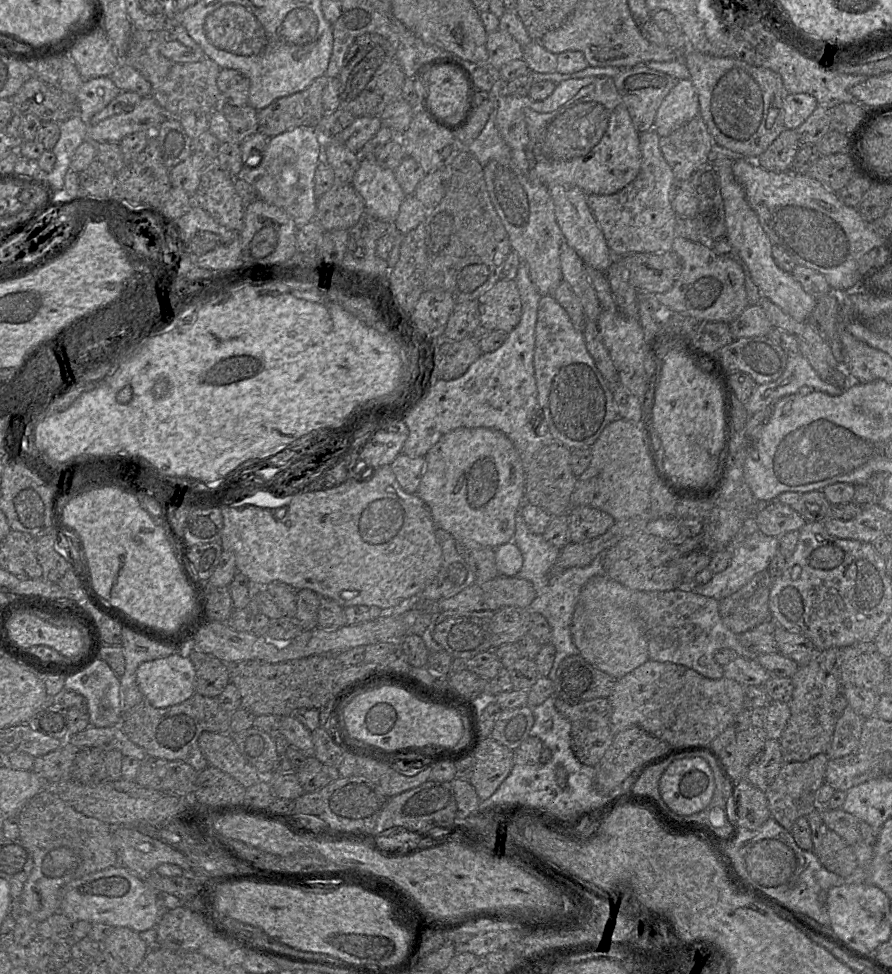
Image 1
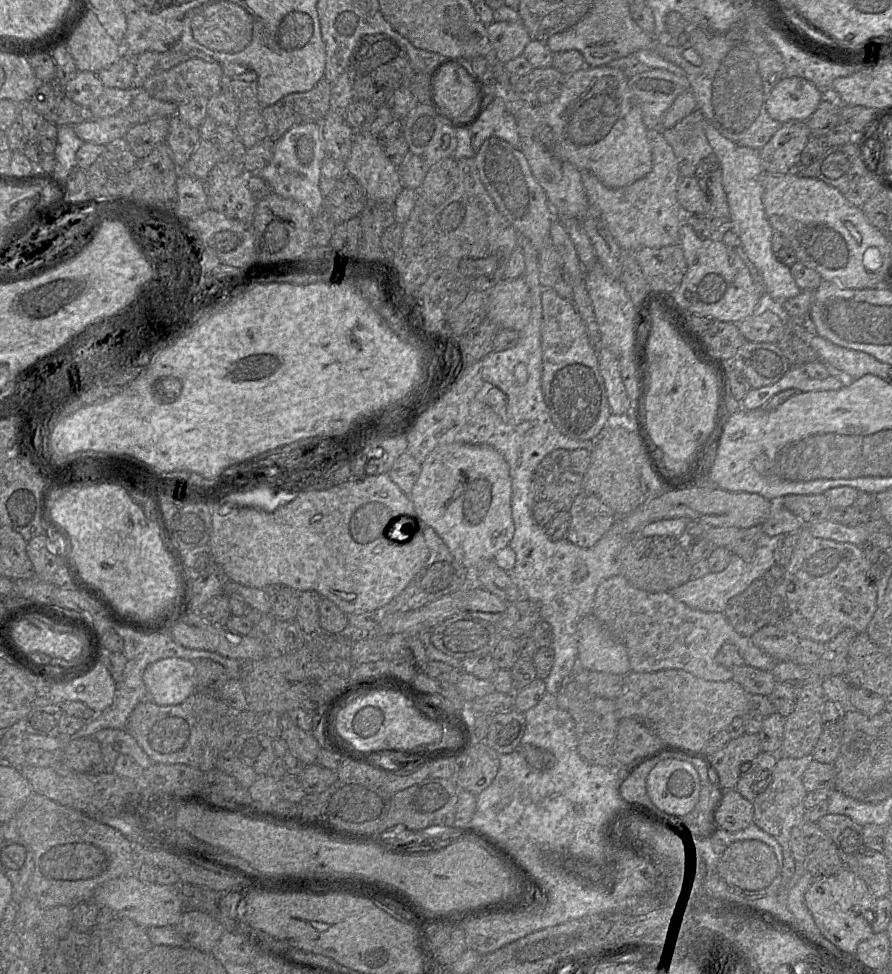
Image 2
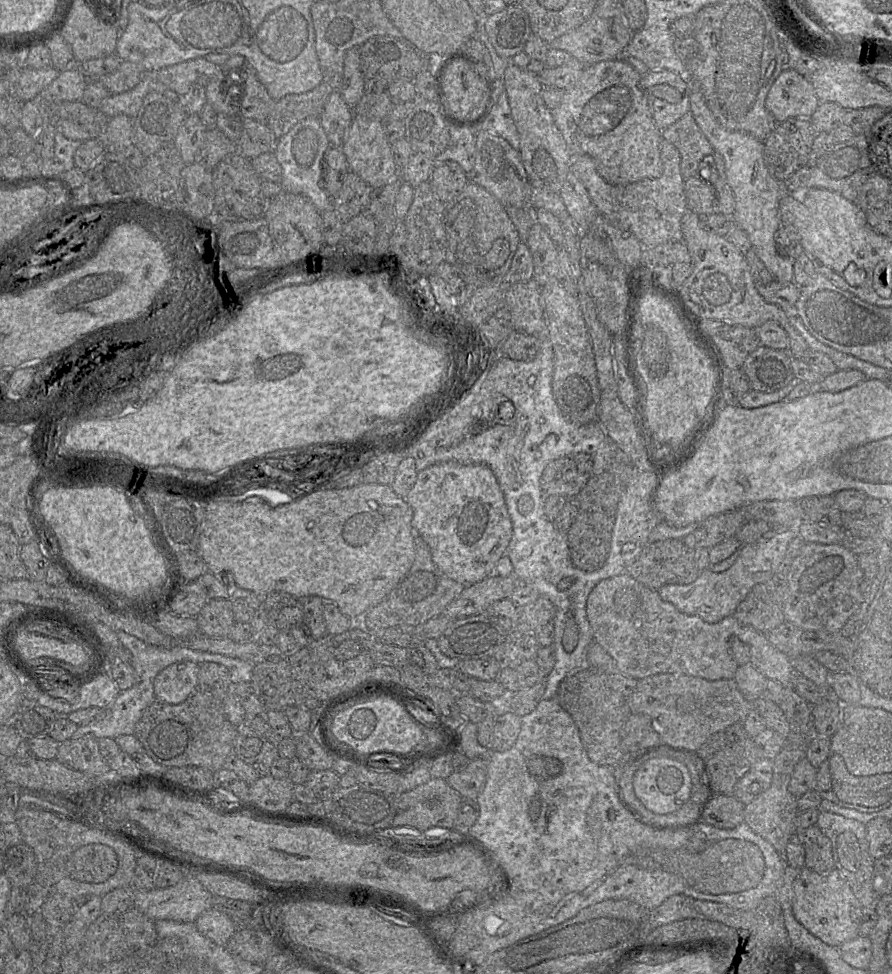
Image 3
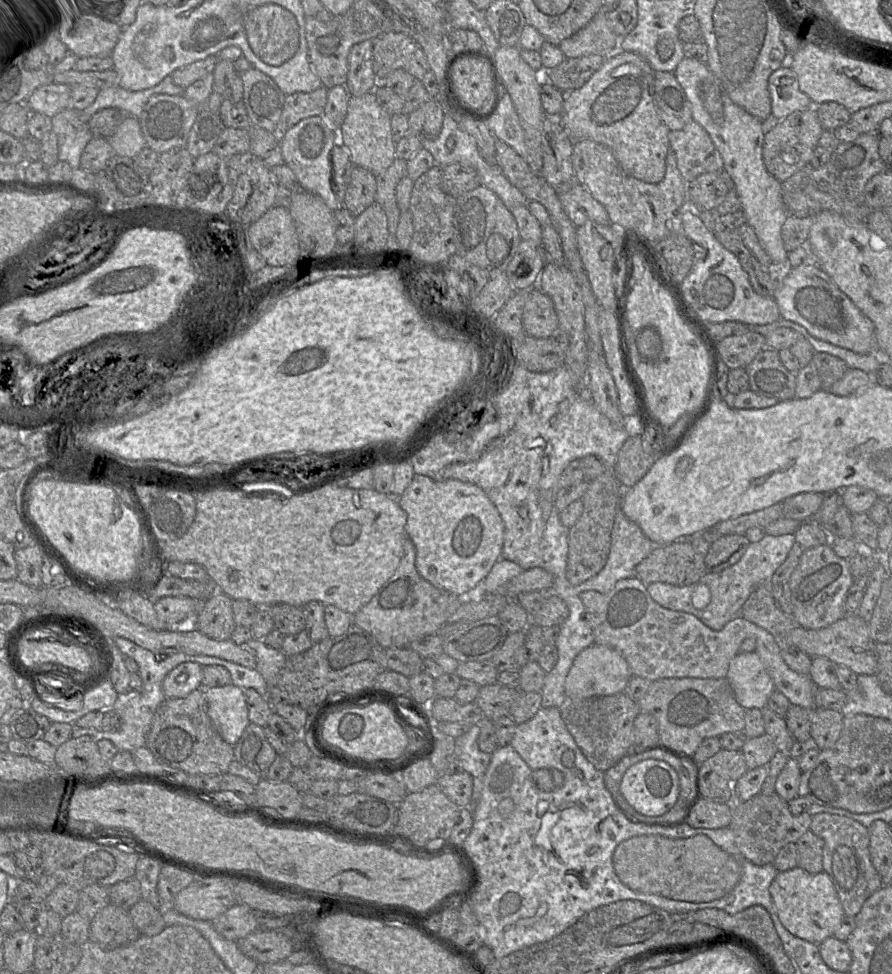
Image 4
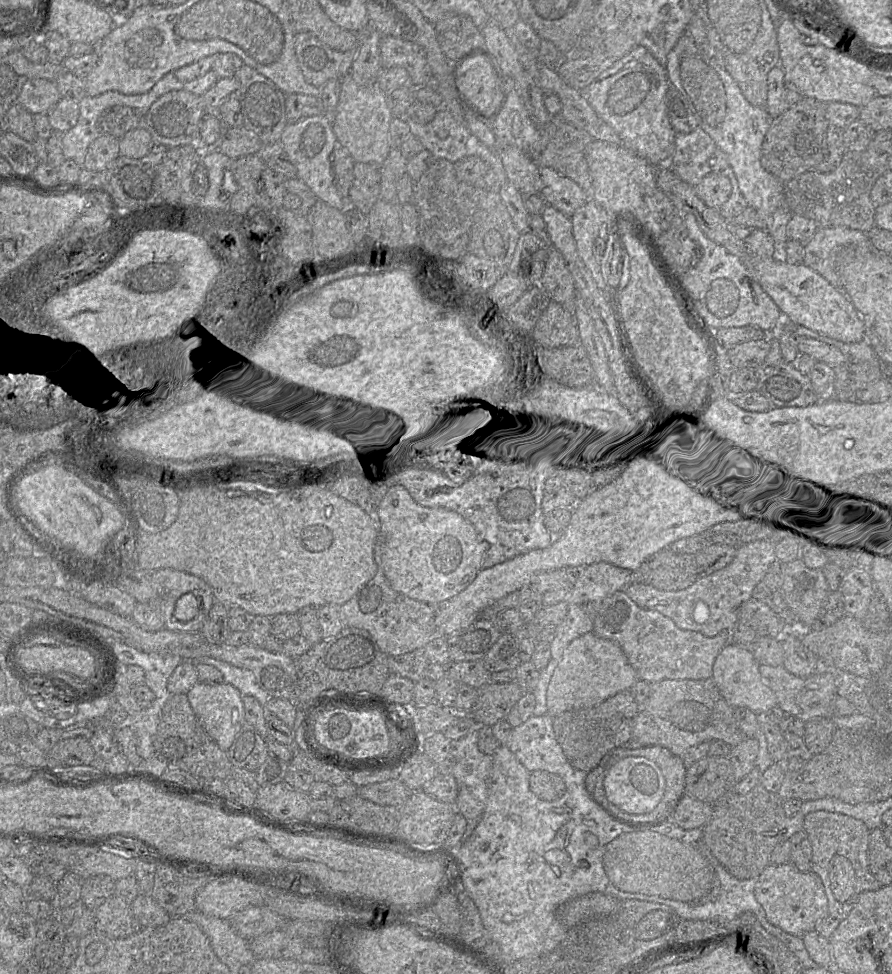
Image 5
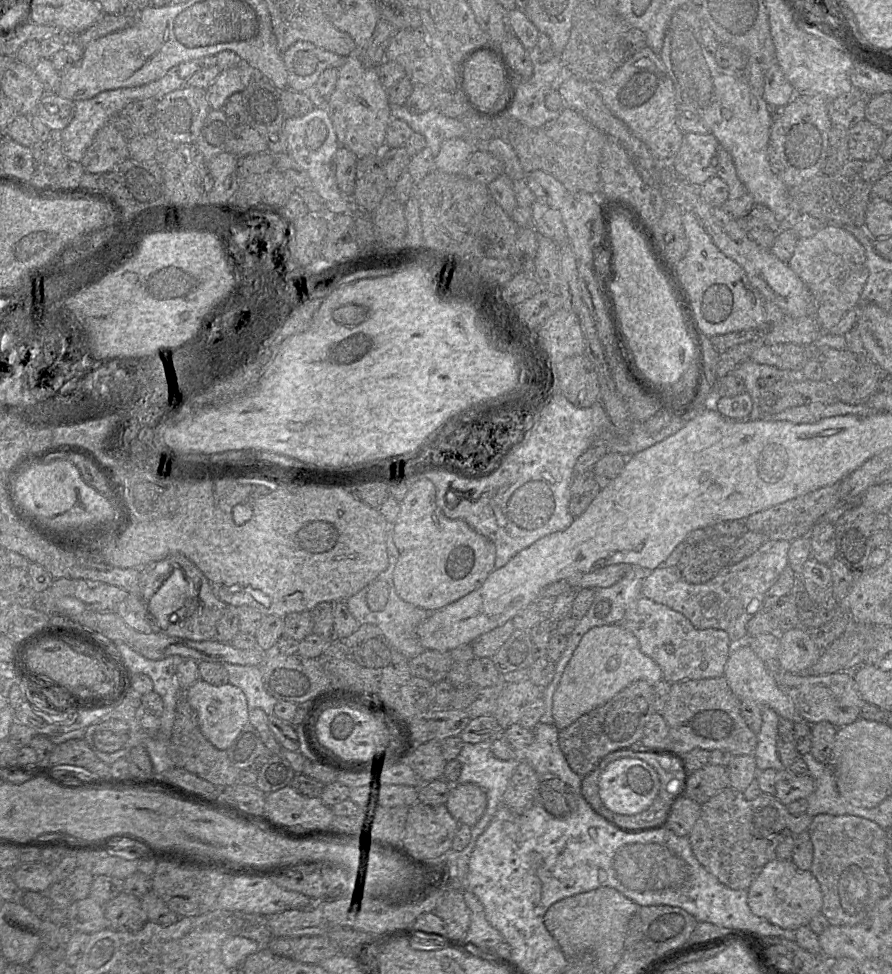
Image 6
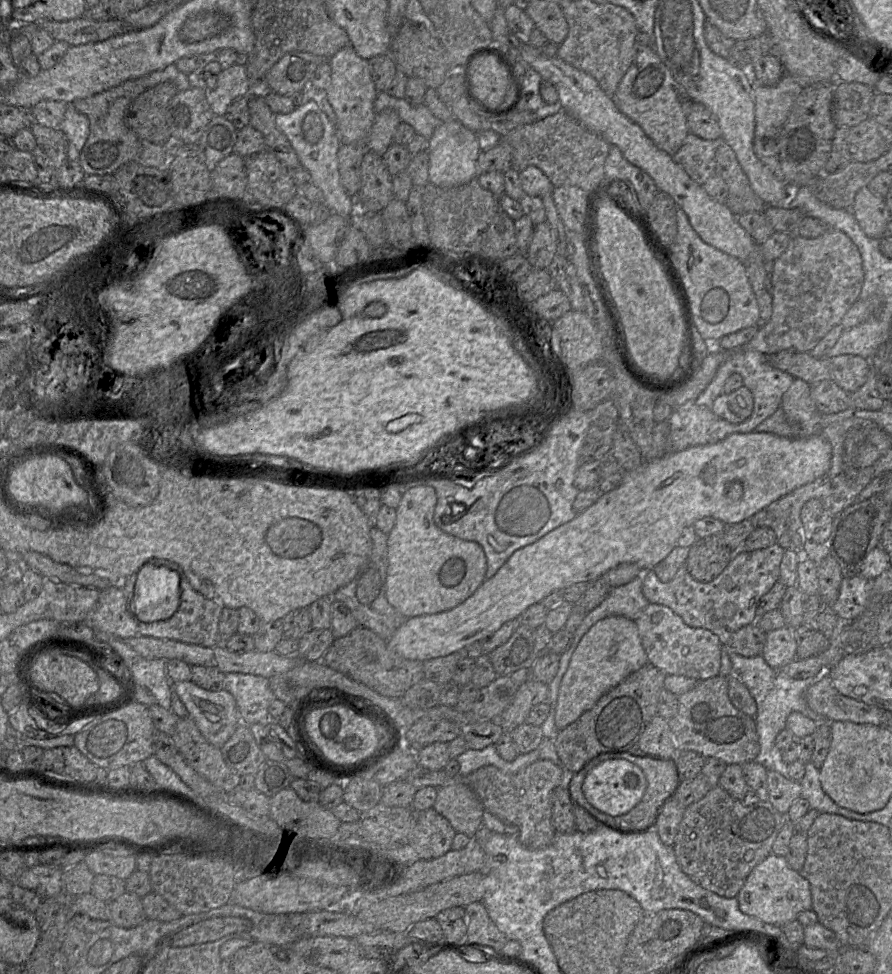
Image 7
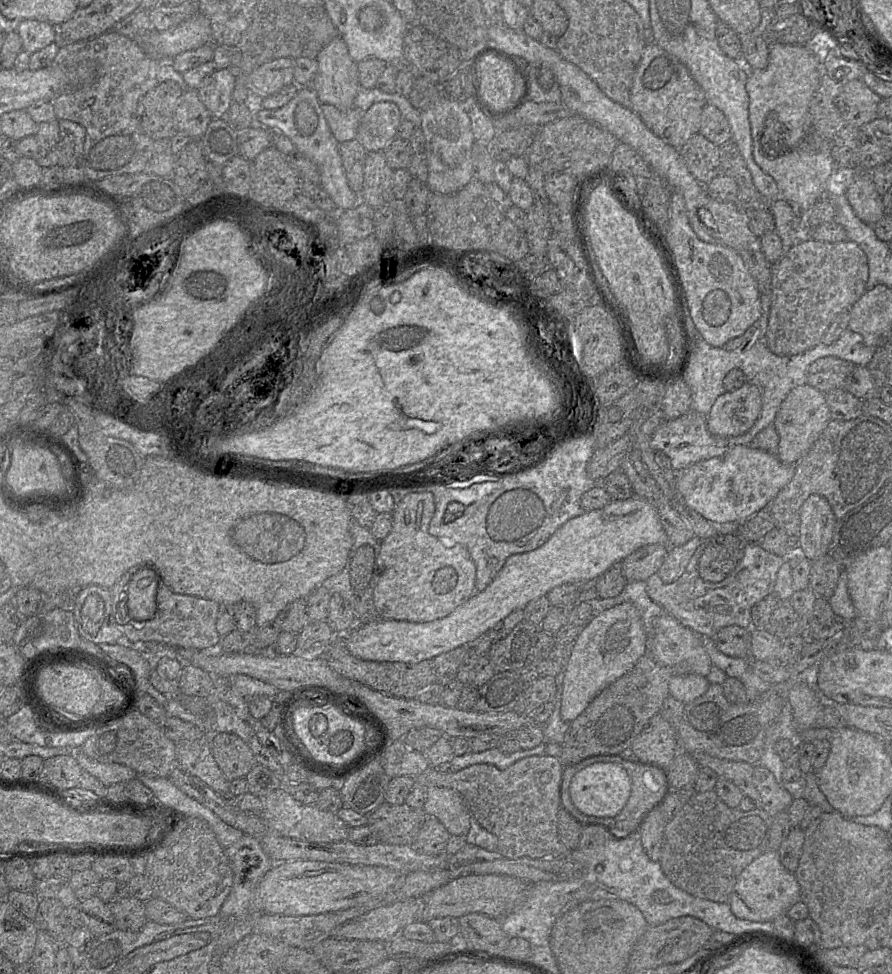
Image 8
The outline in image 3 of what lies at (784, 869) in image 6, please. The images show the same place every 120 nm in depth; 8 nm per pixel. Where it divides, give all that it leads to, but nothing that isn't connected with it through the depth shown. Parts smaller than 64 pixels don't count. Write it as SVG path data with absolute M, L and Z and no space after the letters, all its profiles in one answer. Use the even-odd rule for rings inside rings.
M806 867L800 868L800 873L793 882L792 912L795 919L812 935L837 948L858 937L859 927L863 922L860 901L835 868L828 874L819 874Z

